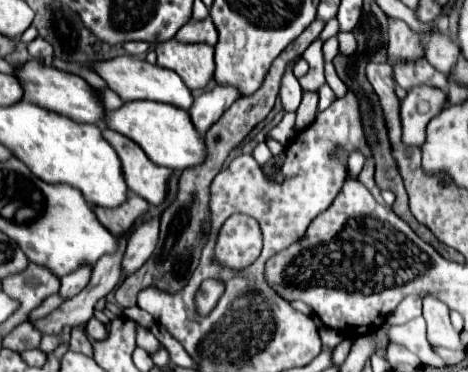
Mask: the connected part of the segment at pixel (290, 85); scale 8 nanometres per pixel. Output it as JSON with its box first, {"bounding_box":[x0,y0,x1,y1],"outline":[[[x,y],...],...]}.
{"bounding_box":[279,56,301,112],"outline":[[[301,56],[293,58],[289,64],[287,64],[287,70],[283,74],[283,82],[281,82],[281,90],[279,90],[279,98],[281,98],[281,104],[283,104],[283,110],[285,112],[293,112],[299,108],[301,104],[301,86],[299,86],[299,80],[293,76],[293,66],[301,60]]]}

